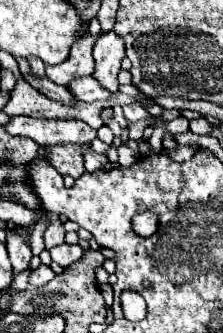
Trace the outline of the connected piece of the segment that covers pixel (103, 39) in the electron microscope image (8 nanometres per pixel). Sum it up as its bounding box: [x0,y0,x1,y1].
[92,31,126,93]

